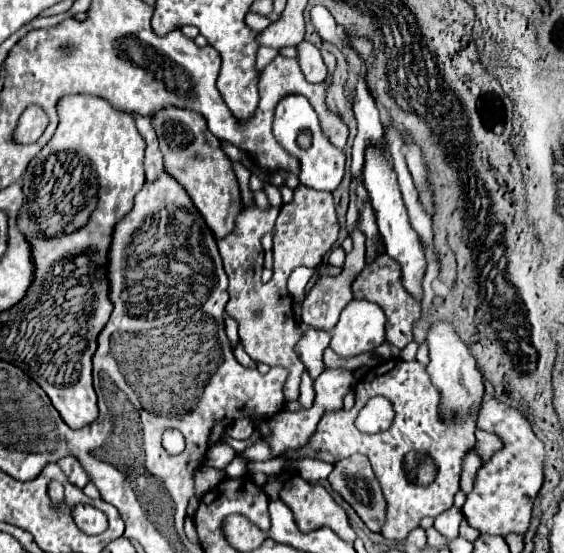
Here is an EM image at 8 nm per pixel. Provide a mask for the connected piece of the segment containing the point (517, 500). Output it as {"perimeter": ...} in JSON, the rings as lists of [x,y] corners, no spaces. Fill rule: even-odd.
{"perimeter":[[[492,402],[492,408],[494,412],[488,412],[486,404],[480,414],[480,426],[496,434],[504,446],[478,470],[474,490],[468,494],[462,512],[468,518],[468,524],[480,532],[500,536],[524,534],[530,526],[534,498],[542,486],[542,464],[546,460],[544,444],[534,436],[528,420],[516,408],[498,402]]]}

